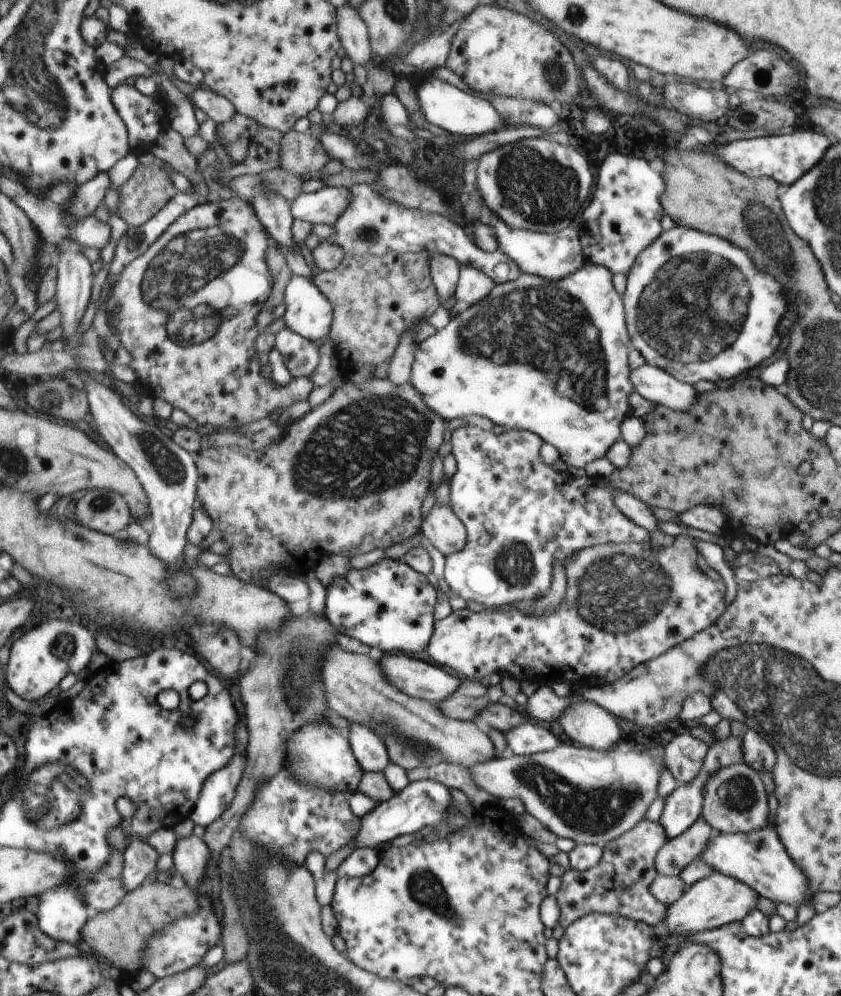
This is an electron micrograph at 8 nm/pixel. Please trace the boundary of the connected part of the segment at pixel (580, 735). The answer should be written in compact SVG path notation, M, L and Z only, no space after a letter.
M571 686L573 702L564 710L564 714L557 718L557 724L571 740L589 750L607 750L616 744L619 738L619 728L615 718L607 710L595 706L593 702L577 698L579 686Z

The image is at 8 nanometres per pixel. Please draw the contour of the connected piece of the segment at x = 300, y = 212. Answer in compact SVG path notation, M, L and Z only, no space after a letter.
M345 186L325 187L315 193L302 193L291 203L294 220L305 220L311 225L333 225L351 204L351 190Z

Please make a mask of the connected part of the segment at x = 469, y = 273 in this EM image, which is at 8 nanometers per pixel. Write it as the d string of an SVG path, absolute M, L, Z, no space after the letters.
M458 264L457 270L459 273L453 297L458 301L459 307L469 307L479 302L495 285L485 274L471 266Z

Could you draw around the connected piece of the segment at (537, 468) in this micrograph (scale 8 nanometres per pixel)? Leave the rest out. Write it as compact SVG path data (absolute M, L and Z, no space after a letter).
M464 423L457 424L455 430L452 432L452 455L455 460L455 474L452 476L452 498L451 508L455 512L460 522L467 528L467 541L465 547L457 553L446 557L445 579L453 593L465 602L473 601L477 604L483 604L488 608L493 608L496 605L507 605L514 607L517 602L534 602L543 596L549 590L549 582L551 582L551 568L553 562L561 562L562 564L568 557L572 557L574 553L580 553L582 549L588 549L591 546L606 544L611 542L614 544L639 544L640 546L650 544L648 532L643 527L636 526L631 519L625 518L623 514L615 506L613 506L613 493L607 480L599 479L593 480L590 477L581 476L569 482L569 498L579 498L579 500L565 500L563 494L563 482L565 478L559 472L553 472L547 464L541 462L539 456L539 448L543 444L543 440L539 435L528 432L527 430L508 430L501 432L501 434L493 434L492 431L485 432L474 426L468 426Z

